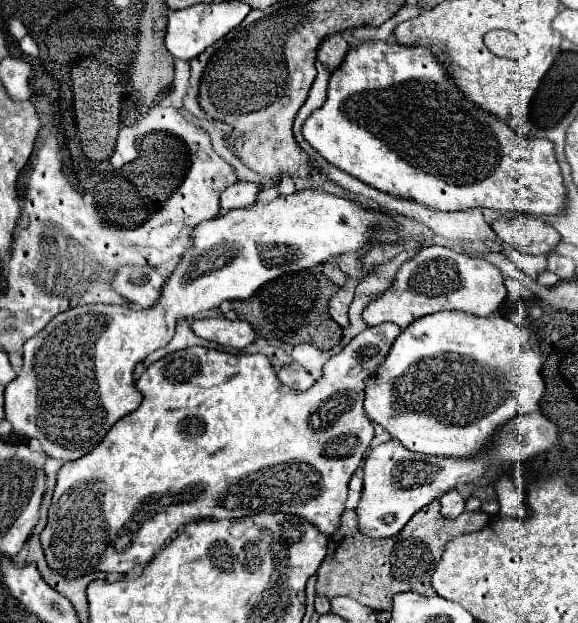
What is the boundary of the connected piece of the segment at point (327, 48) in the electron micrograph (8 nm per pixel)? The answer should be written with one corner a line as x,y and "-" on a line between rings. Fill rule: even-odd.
336,33
336,35
326,37
324,43
320,45
320,49
318,49
318,61
328,71
336,71
342,65
346,53
348,53
348,43
346,43
346,39
342,35

